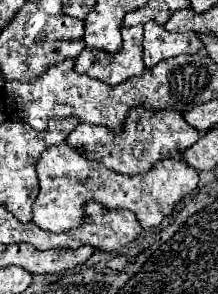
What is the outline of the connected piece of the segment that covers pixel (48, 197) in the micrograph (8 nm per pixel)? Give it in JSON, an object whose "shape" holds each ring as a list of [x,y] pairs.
{"shape":[[[66,142],[48,148],[36,166],[40,180],[40,194],[32,206],[34,224],[44,230],[62,234],[84,226],[84,208],[88,202],[98,202],[106,210],[132,210],[144,228],[156,228],[172,216],[174,206],[198,186],[198,172],[182,160],[166,158],[158,162],[148,174],[122,176],[108,170],[104,164],[84,158],[78,150],[70,150]]]}

